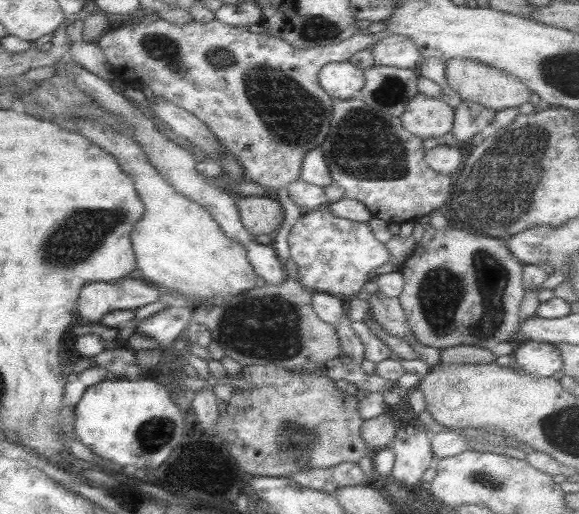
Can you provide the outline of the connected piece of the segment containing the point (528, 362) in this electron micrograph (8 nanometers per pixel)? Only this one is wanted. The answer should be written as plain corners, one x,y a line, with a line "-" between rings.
528,341
514,350
513,364
525,375
551,377
561,370
560,355
550,343

